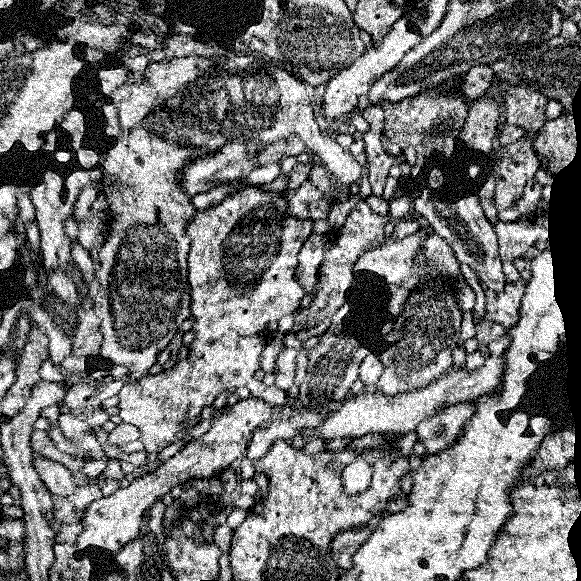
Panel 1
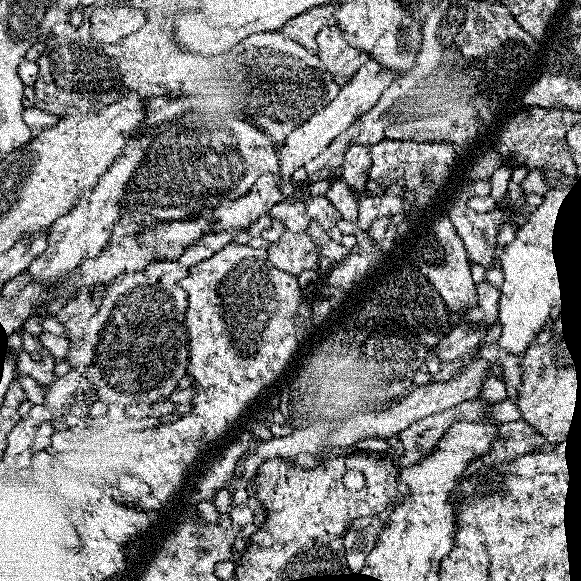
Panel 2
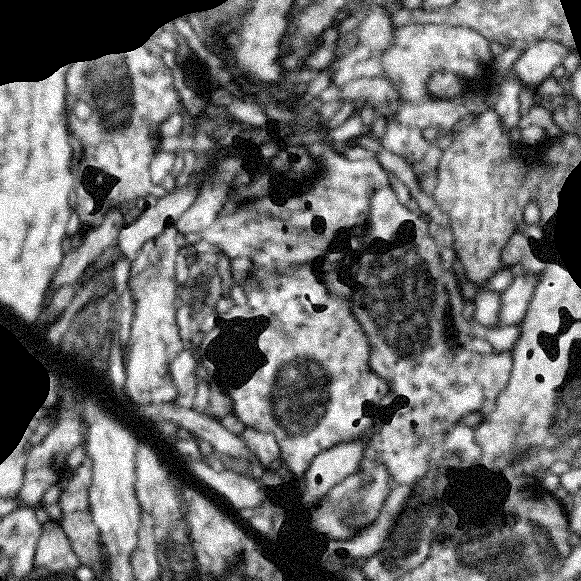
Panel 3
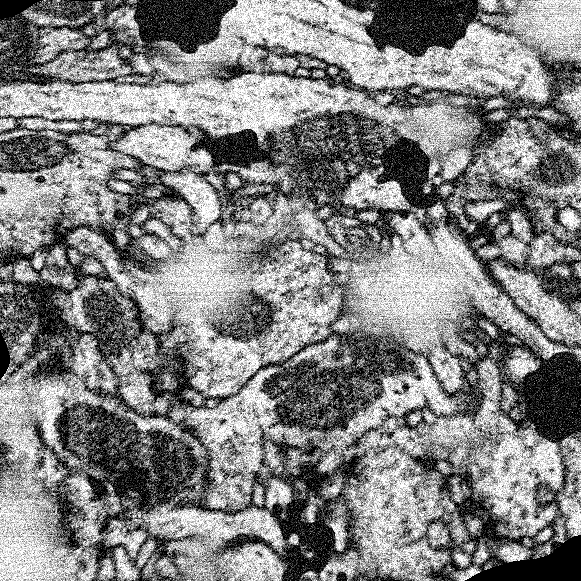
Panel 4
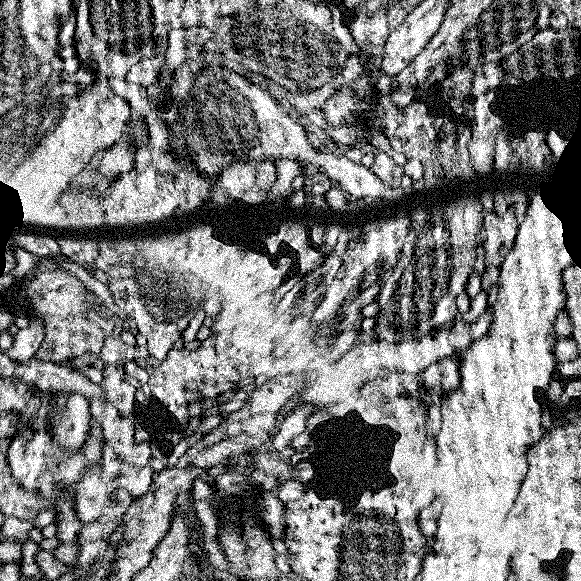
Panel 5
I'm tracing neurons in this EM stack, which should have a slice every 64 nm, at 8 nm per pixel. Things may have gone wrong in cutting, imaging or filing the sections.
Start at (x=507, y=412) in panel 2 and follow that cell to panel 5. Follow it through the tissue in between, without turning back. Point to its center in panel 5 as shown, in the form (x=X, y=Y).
(x=569, y=350)

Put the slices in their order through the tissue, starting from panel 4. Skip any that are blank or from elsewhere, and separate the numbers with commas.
4, 3, 5, 1, 2

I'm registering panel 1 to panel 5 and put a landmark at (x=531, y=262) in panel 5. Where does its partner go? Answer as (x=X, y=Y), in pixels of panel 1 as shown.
(x=532, y=329)

